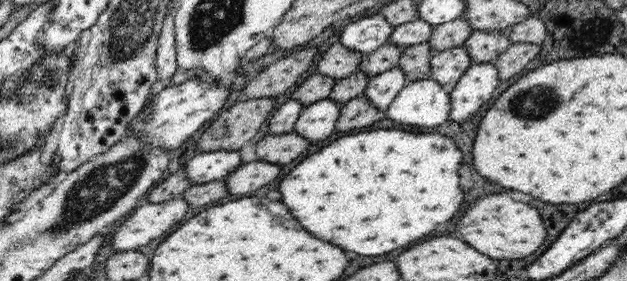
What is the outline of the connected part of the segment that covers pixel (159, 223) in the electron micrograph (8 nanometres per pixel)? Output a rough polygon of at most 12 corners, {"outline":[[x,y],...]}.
{"outline":[[182,197],[143,202],[111,239],[133,251],[171,231],[191,207]]}

